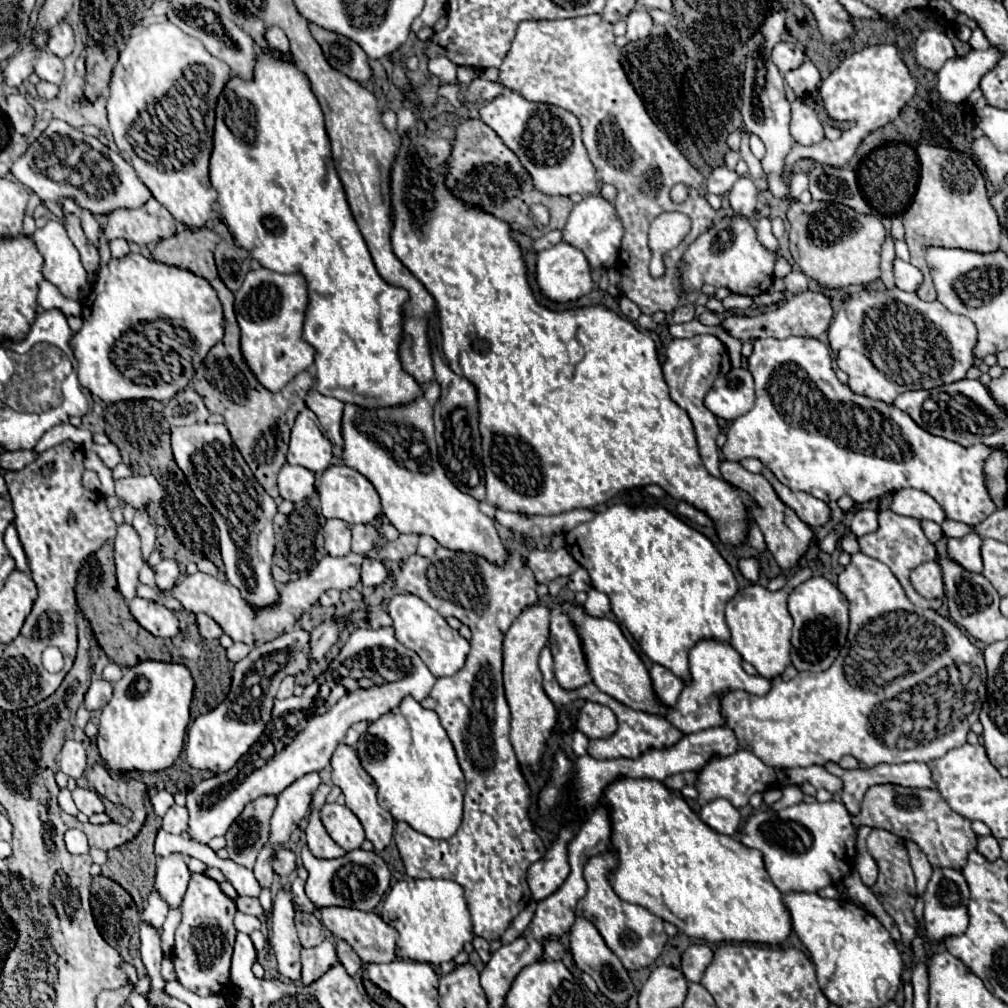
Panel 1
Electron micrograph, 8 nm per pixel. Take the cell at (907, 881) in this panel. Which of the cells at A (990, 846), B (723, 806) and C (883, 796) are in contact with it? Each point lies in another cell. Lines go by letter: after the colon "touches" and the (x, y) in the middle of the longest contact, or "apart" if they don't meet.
A: apart
B: apart
C: touches (888, 831)

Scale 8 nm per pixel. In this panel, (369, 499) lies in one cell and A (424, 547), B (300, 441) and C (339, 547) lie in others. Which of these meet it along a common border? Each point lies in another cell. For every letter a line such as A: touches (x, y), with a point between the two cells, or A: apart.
A: apart
B: touches (326, 468)
C: touches (340, 519)

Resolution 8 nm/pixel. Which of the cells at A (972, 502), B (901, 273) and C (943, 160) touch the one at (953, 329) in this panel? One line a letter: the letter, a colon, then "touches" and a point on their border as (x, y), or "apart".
A: touches (867, 395)
B: touches (904, 290)
C: touches (924, 299)

